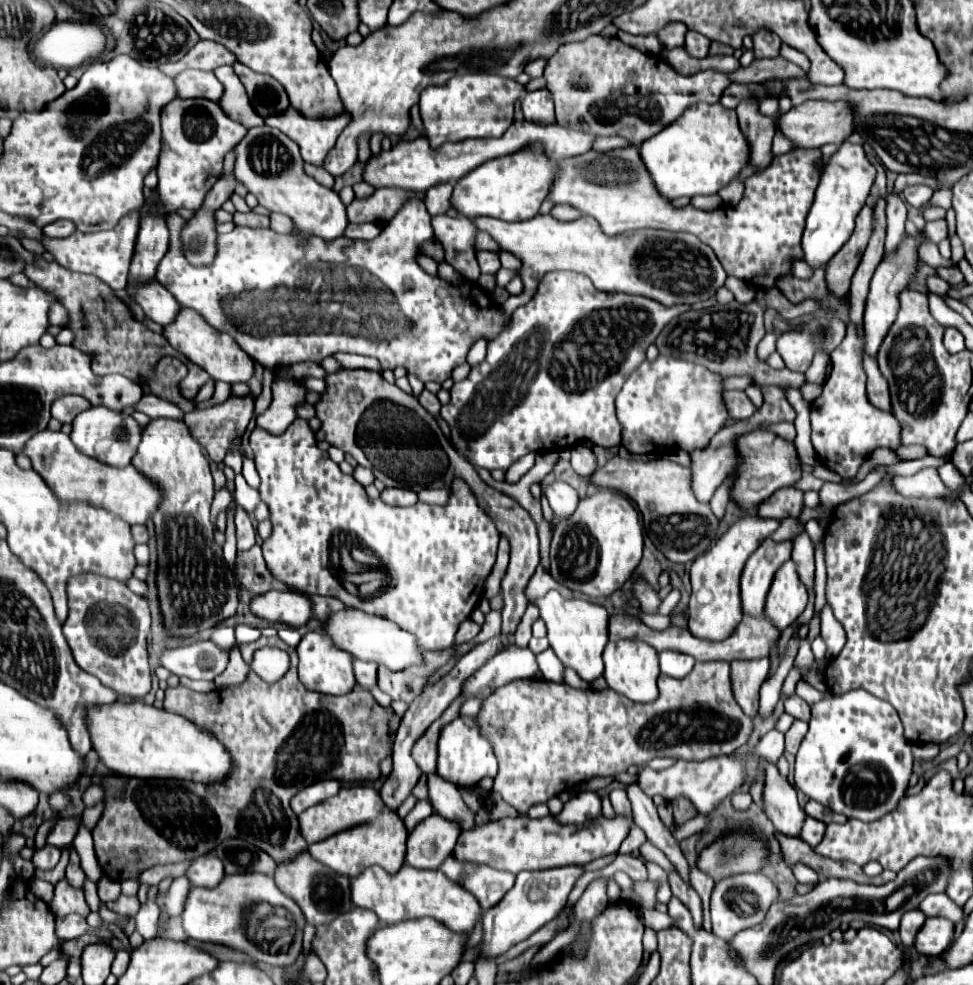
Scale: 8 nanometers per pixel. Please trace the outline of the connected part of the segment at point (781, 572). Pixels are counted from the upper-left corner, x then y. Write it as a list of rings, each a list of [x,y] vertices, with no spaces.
[[[788,559],[774,575],[764,615],[784,631],[790,623],[796,621],[796,617],[806,609],[806,605],[808,605],[806,587],[798,577],[796,563]]]

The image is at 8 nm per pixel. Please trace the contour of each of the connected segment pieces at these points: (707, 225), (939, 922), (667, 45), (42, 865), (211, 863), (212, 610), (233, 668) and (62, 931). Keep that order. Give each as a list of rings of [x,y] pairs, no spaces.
[[[636,147],[588,151],[558,161],[558,171],[546,199],[554,205],[570,205],[580,213],[594,217],[608,237],[636,229],[692,233],[714,249],[728,275],[758,287],[774,287],[780,275],[790,273],[790,259],[800,257],[804,221],[820,179],[820,171],[812,167],[816,155],[820,155],[818,149],[778,155],[764,175],[752,175],[746,179],[744,197],[736,207],[700,211],[692,205],[674,209],[670,201],[660,199],[656,189],[652,189],[652,179],[648,179]]]
[[[944,917],[926,919],[916,935],[916,949],[924,955],[940,955],[954,939],[954,923]]]
[[[668,23],[668,27],[664,27],[664,31],[658,31],[658,37],[660,37],[664,49],[672,49],[672,47],[684,45],[686,31],[688,31],[688,27],[684,23]]]
[[[46,845],[46,847],[40,849],[40,851],[36,851],[34,857],[32,857],[34,867],[40,869],[40,871],[50,871],[50,869],[54,869],[58,861],[60,861],[60,849],[58,849],[58,847],[50,847],[50,845]]]
[[[200,855],[192,859],[190,867],[186,869],[186,877],[192,885],[214,887],[224,877],[224,865],[216,855]]]
[[[166,417],[152,419],[144,425],[132,465],[150,479],[160,481],[164,491],[164,503],[160,503],[160,511],[154,517],[158,535],[156,583],[168,633],[176,639],[186,639],[232,617],[238,607],[236,577],[226,567],[222,547],[214,543],[210,525],[210,505],[214,497],[210,465],[188,425],[180,419]]]
[[[234,647],[232,655],[230,655],[228,667],[224,669],[224,673],[222,673],[220,677],[214,679],[214,683],[216,683],[218,689],[228,687],[228,685],[232,685],[232,683],[242,683],[242,681],[246,679],[246,673],[248,673],[248,665],[244,663],[244,659],[242,659],[242,655],[240,655],[240,649]]]
[[[72,913],[72,915],[66,915],[64,919],[56,919],[56,933],[60,939],[68,941],[68,939],[88,933],[88,923],[82,915]]]

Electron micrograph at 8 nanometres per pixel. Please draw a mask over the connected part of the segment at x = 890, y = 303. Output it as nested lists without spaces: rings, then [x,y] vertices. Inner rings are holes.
[[[906,235],[906,239],[900,243],[898,251],[886,259],[882,259],[882,263],[876,267],[874,277],[870,281],[870,293],[868,293],[868,303],[866,303],[866,315],[864,315],[864,339],[868,339],[868,351],[870,355],[876,357],[876,351],[884,339],[884,335],[888,333],[888,327],[894,323],[896,319],[896,311],[898,311],[898,299],[896,293],[908,289],[910,283],[914,283],[914,263],[916,263],[916,247],[918,241],[910,239]]]

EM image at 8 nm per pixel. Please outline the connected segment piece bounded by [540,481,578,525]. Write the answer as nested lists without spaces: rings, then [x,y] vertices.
[[[554,481],[554,483],[540,483],[544,495],[548,497],[549,505],[553,511],[551,525],[556,525],[558,519],[566,519],[568,515],[572,515],[572,511],[576,509],[578,503],[578,493],[564,481]]]

